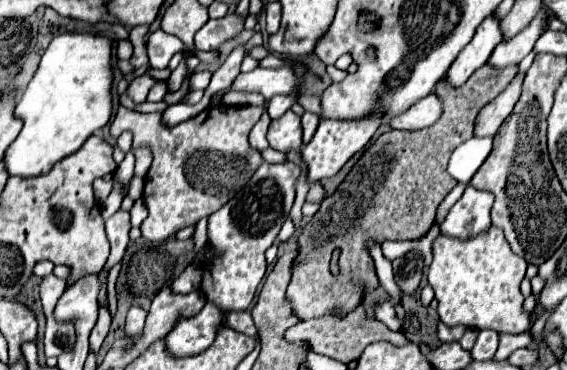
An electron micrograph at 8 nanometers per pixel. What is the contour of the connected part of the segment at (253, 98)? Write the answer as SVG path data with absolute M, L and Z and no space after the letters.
M230 91L223 96L222 102L225 106L250 105L250 102L256 102L257 105L262 106L265 104L266 100L259 93Z

